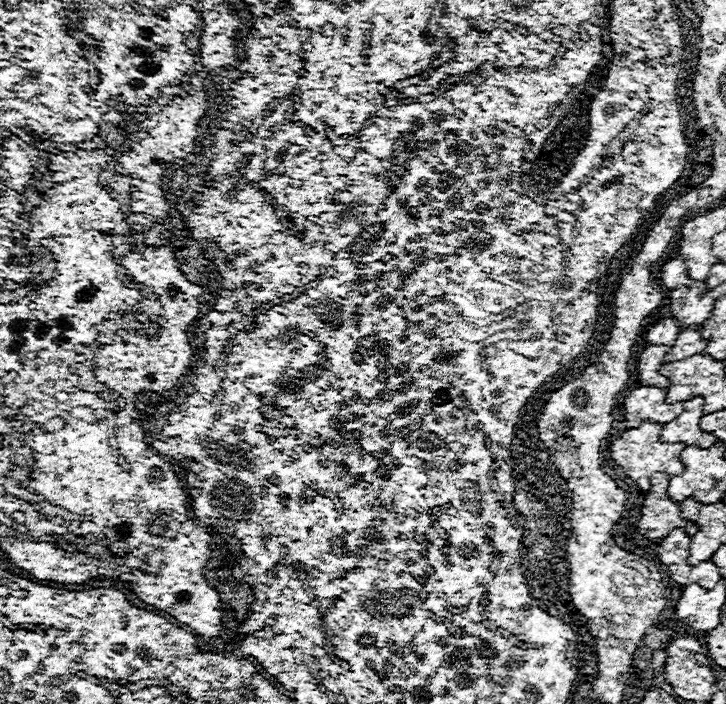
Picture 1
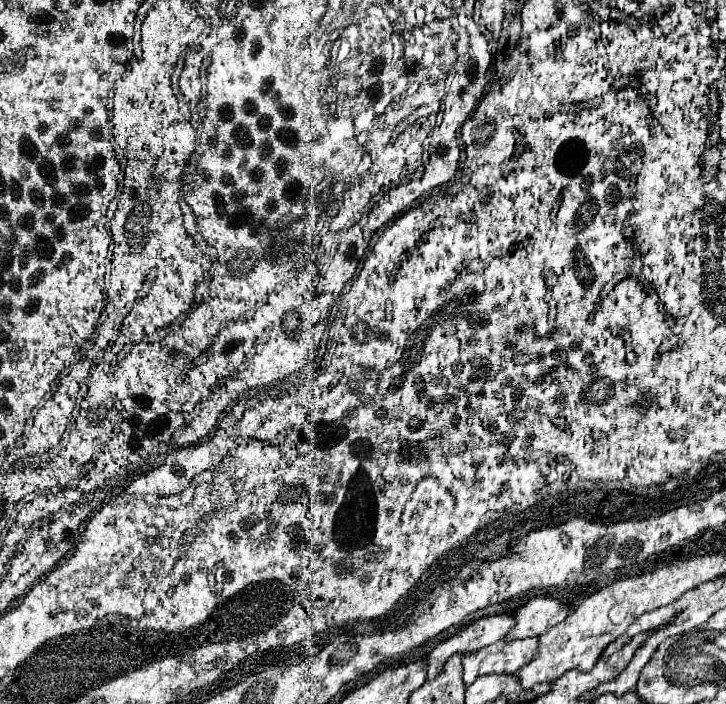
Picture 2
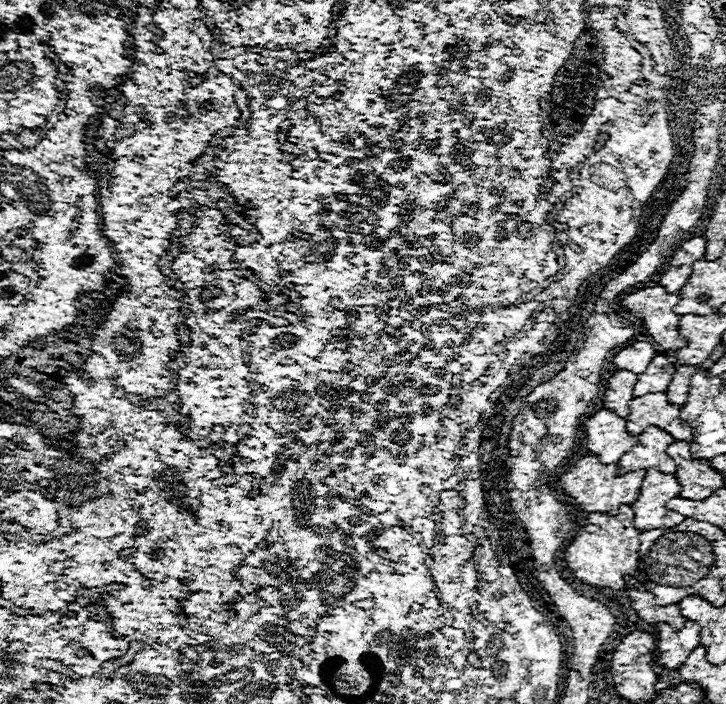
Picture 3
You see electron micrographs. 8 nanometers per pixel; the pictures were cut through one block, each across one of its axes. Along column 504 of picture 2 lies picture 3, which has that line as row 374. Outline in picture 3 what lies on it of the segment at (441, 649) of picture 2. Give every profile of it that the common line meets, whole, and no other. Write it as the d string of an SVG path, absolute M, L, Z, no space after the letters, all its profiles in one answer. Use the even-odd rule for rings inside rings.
M616 372L606 386L606 394L604 394L604 408L616 412L620 418L628 416L628 402L632 400L632 390L636 384L638 376L632 372Z

